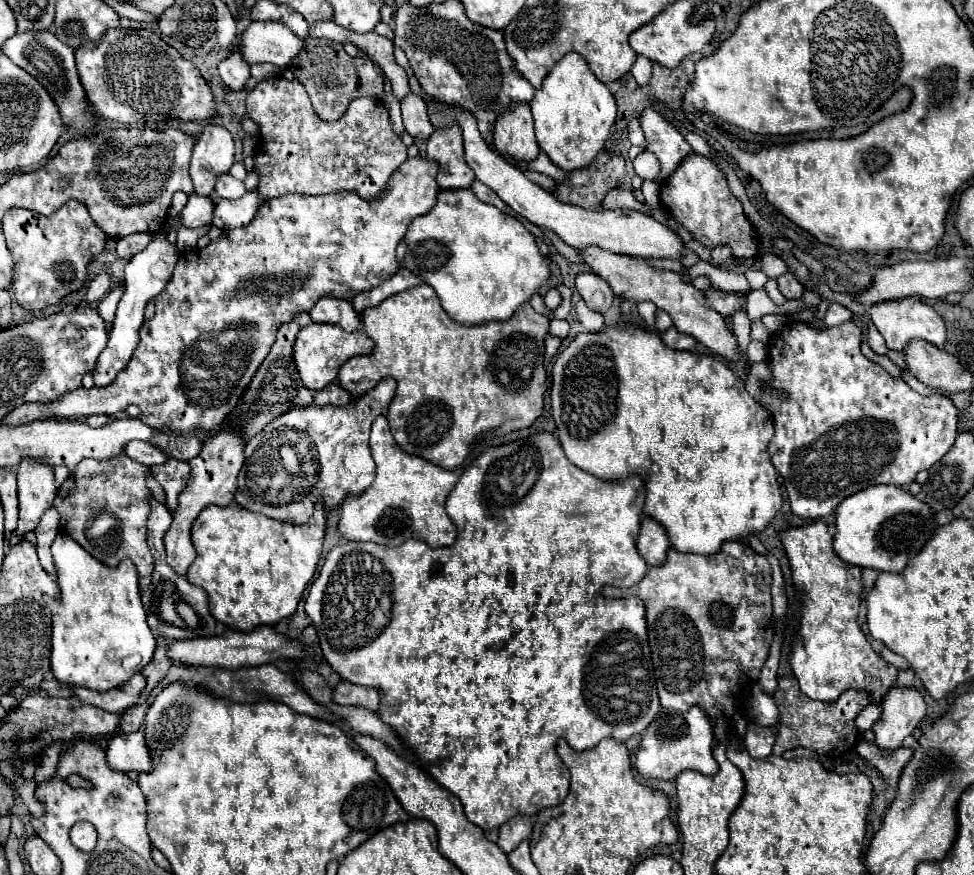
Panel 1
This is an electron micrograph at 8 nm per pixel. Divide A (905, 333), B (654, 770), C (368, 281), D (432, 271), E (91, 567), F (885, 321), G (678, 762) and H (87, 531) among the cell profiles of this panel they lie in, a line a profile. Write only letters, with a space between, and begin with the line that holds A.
A F
B G
C
D
E
H

